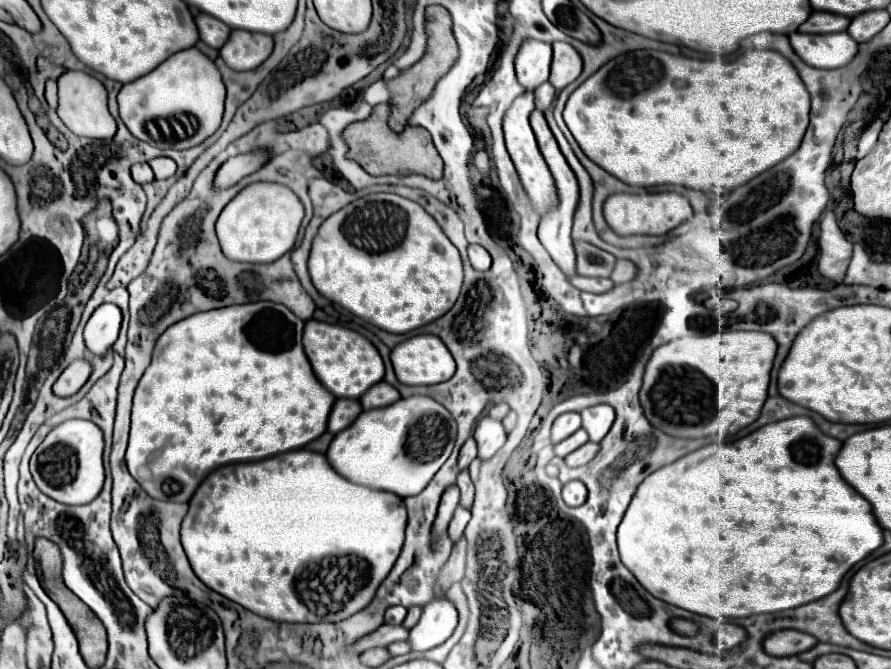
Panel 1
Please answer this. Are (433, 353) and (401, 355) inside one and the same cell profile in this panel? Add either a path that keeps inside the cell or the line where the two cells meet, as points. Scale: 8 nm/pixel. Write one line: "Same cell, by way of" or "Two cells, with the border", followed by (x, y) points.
Same cell, by way of (411, 347)

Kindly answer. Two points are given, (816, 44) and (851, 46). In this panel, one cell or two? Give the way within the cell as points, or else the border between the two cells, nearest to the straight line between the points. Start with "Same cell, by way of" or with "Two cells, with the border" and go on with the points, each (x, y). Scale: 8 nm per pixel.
Same cell, by way of (827, 52)

